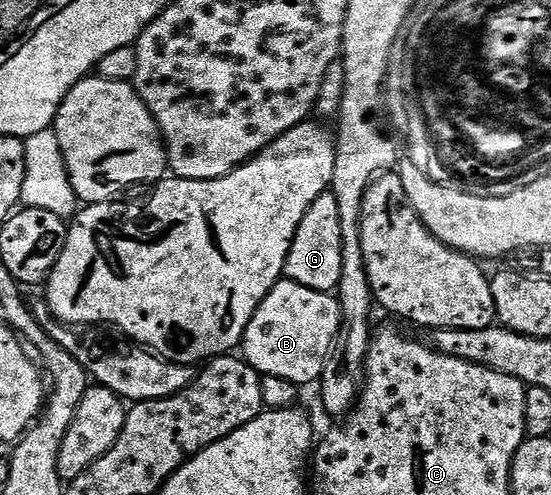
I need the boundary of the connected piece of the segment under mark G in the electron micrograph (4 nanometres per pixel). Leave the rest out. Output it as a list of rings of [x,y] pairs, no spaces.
[[[327,192],[319,196],[308,212],[304,212],[304,220],[300,220],[300,228],[296,228],[296,236],[288,252],[284,274],[289,281],[304,284],[304,288],[329,294],[337,291],[341,267],[340,208],[336,208],[336,196]]]

